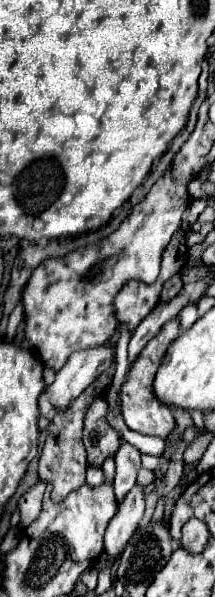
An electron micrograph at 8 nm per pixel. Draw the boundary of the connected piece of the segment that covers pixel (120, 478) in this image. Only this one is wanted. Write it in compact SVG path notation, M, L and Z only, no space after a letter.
M121 438L121 446L115 452L117 470L115 470L115 480L113 480L113 488L115 488L117 500L121 500L125 496L125 492L129 492L129 488L133 488L135 478L137 478L137 470L141 466L139 456L141 456L139 450L133 448L129 442L125 442Z

